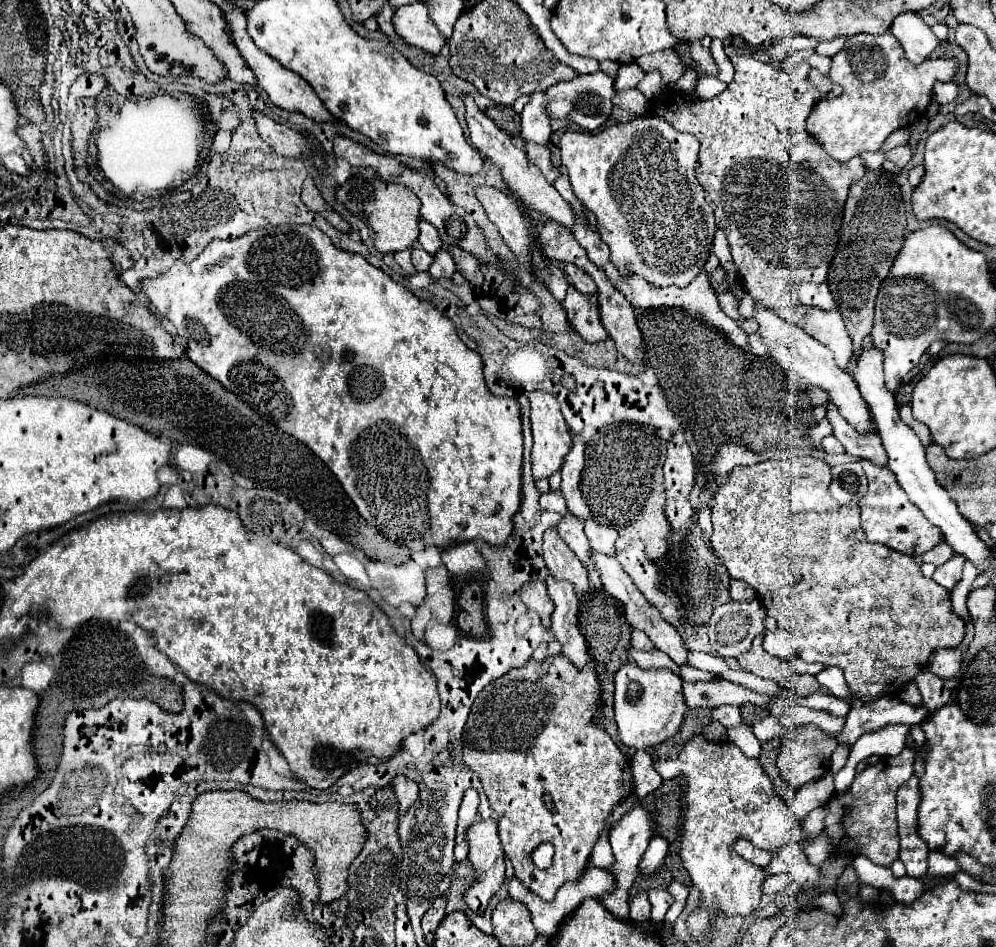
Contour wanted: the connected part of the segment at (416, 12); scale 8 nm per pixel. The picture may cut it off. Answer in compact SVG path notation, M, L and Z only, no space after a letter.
M421 1L399 7L393 15L393 27L407 45L417 47L429 55L437 55L445 45L443 35L439 33L435 23L431 23L427 7Z

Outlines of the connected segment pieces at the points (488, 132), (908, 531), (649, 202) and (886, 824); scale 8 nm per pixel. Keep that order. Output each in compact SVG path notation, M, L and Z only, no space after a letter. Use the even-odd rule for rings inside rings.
M461 95L461 99L463 99L463 103L465 103L465 121L467 121L467 129L469 129L469 139L471 139L471 143L473 143L489 161L493 161L493 163L501 169L501 175L503 175L503 179L507 181L509 189L515 191L515 193L525 201L525 205L527 205L529 209L551 217L553 221L565 225L567 229L573 229L575 223L577 223L577 219L579 219L579 215L577 215L577 213L573 211L573 207L557 193L557 189L555 189L551 183L547 183L547 181L543 179L541 171L539 171L535 165L531 165L531 163L527 161L525 151L519 149L519 147L515 147L515 143L511 141L511 137L509 137L505 131L501 131L483 111L479 111L479 107L475 105L475 101L473 101L471 95Z
M861 461L867 479L869 479L869 491L861 503L861 525L871 543L881 543L885 547L891 547L899 553L917 557L925 551L933 549L941 543L941 531L931 521L925 519L925 515L907 499L907 493L903 487L899 487L895 475L887 467L877 467L873 463Z
M639 117L639 119L635 119L635 121L627 123L627 125L613 125L613 127L607 127L603 131L597 131L597 133L567 131L559 139L559 149L561 149L561 161L567 167L569 181L571 181L571 187L573 187L577 199L595 215L597 231L599 231L601 239L611 249L611 261L619 267L619 271L623 271L623 275L637 273L637 275L645 277L651 285L677 285L677 287L685 287L703 271L703 265L705 265L705 261L707 261L707 257L711 253L713 235L715 235L717 227L715 227L715 219L713 219L713 209L705 203L705 191L699 185L699 181L695 179L695 167L697 167L695 163L697 163L699 139L695 139L691 133L679 133L677 129L673 129L667 121L663 121L659 117Z
M903 749L897 757L883 757L877 765L867 767L855 775L851 789L843 795L835 795L825 807L825 831L835 847L849 855L865 855L875 865L889 867L899 857L899 835L895 819L895 793L903 781L913 775L915 751Z

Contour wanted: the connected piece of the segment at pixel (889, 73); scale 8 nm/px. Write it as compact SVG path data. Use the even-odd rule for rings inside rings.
M885 33L881 37L875 35L853 35L849 37L847 45L833 57L831 73L829 77L843 87L843 95L837 99L821 99L815 109L811 111L809 119L806 120L806 130L835 161L843 163L849 161L851 157L857 157L863 151L879 151L885 139L895 131L895 129L905 129L911 123L915 123L923 113L927 111L927 105L931 101L933 93L933 83L937 79L943 81L953 81L957 75L959 63L955 59L927 59L921 65L907 63L907 57L903 55L901 43L891 35Z

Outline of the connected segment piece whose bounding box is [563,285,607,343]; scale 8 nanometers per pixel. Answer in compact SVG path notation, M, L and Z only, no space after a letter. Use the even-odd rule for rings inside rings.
M569 285L567 297L563 299L563 307L567 311L567 317L573 329L579 331L579 335L587 343L597 343L607 337L607 331L601 325L599 303L595 295L583 295Z

